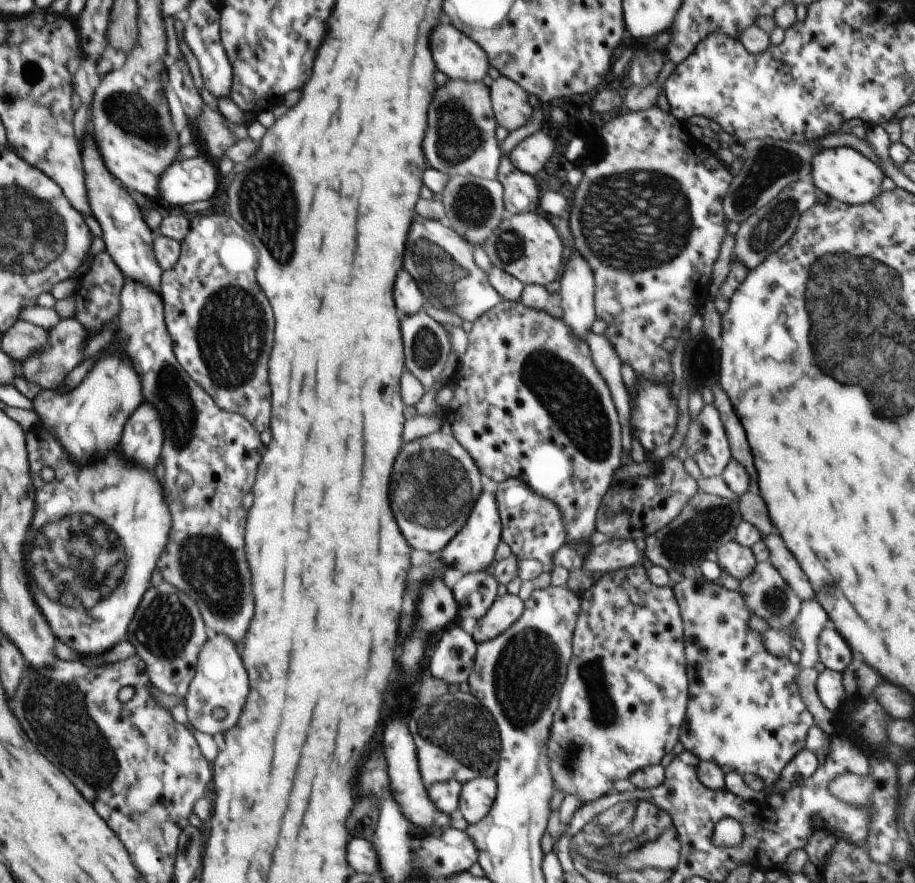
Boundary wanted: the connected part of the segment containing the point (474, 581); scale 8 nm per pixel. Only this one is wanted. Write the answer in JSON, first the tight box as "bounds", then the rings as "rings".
{"bounds":[451,571,499,619],"rings":[[[486,571],[463,575],[451,588],[458,606],[458,619],[484,618],[498,598],[499,585],[496,578]]]}

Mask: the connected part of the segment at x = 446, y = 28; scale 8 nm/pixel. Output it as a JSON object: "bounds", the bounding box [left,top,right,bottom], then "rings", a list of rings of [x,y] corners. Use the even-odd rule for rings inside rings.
{"bounds":[432,24,490,81],"rings":[[[440,24],[432,34],[432,54],[436,68],[452,80],[482,81],[490,63],[486,52],[452,24]]]}

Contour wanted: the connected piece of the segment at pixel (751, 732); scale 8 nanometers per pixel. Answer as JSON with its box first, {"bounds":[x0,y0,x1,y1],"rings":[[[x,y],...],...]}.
{"bounds":[673,578,814,792],"rings":[[[686,578],[681,580],[676,586],[673,587],[674,594],[676,594],[676,600],[678,600],[678,606],[680,606],[680,612],[683,620],[682,640],[684,641],[685,657],[686,657],[686,670],[688,675],[689,697],[687,702],[685,721],[681,727],[681,733],[679,741],[682,742],[686,751],[692,752],[694,756],[697,756],[700,761],[714,762],[720,766],[725,772],[737,772],[740,775],[753,774],[758,777],[764,783],[764,790],[767,792],[774,792],[774,786],[780,778],[780,772],[784,770],[784,766],[788,764],[800,752],[805,748],[805,738],[807,737],[810,727],[814,725],[814,718],[812,714],[806,708],[806,704],[802,702],[800,697],[800,691],[798,690],[798,684],[796,684],[796,676],[801,671],[797,664],[792,664],[788,657],[778,658],[774,654],[770,654],[762,642],[762,635],[749,625],[749,621],[753,616],[750,612],[750,608],[746,606],[746,600],[744,596],[740,594],[740,591],[728,590],[723,586],[716,585],[715,581],[708,580],[696,580]]]}

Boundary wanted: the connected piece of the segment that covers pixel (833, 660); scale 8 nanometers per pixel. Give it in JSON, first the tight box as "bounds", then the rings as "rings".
{"bounds":[817,626,857,673],"rings":[[[826,626],[820,632],[817,647],[819,662],[828,670],[843,673],[857,659],[845,638],[832,626]]]}

